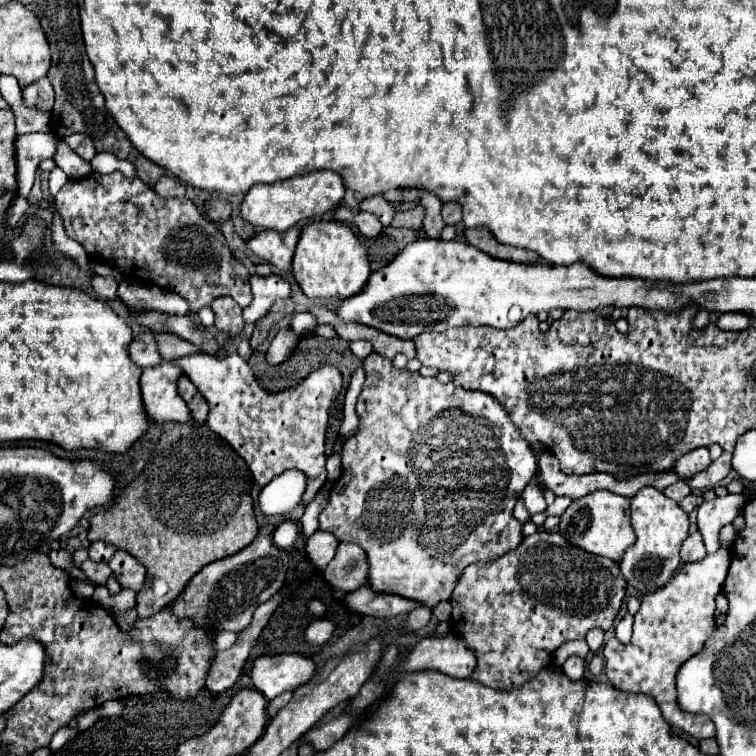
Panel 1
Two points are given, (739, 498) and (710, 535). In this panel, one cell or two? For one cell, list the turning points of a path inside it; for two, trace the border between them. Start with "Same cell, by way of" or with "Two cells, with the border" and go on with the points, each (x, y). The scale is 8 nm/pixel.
Same cell, by way of (727, 503)

